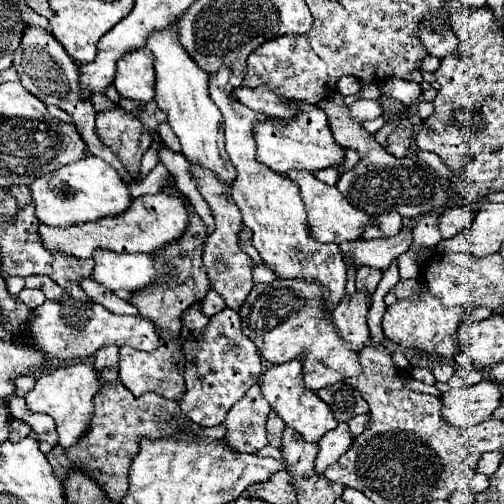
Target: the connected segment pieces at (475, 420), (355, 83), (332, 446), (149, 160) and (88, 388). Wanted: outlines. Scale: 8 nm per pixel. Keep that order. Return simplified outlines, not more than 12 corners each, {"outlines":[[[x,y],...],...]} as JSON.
{"outlines":[[[479,384],[441,396],[451,426],[477,426],[501,406],[499,386]],[[341,76],[337,90],[343,96],[359,94],[361,82],[353,76]],[[345,422],[319,440],[317,474],[331,466],[351,444]],[[157,144],[143,156],[139,178],[145,178],[159,162]],[[83,362],[43,372],[25,400],[55,420],[59,444],[87,430],[99,392]]]}

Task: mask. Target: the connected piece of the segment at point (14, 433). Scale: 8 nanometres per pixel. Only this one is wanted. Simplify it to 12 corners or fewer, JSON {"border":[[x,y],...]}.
{"border":[[11,420],[11,440],[31,434],[21,420]]}

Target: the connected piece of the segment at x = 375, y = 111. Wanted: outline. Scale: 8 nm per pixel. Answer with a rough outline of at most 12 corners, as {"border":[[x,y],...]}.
{"border":[[357,100],[349,106],[355,122],[381,116],[375,100]]}

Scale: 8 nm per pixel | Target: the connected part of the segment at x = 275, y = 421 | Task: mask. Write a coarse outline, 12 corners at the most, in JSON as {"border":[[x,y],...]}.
{"border":[[275,412],[267,416],[267,440],[281,448],[281,430],[285,428]]}

